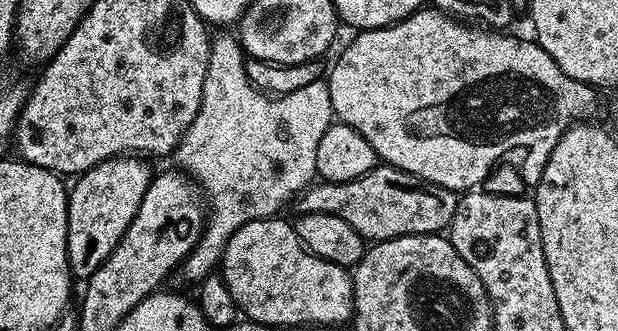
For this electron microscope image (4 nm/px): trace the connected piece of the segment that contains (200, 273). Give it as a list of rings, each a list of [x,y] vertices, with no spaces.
[[[231,31],[216,33],[219,34],[211,37],[211,54],[209,67],[205,71],[201,107],[173,154],[174,160],[179,160],[178,168],[199,186],[205,198],[203,236],[177,270],[178,276],[192,283],[205,280],[220,268],[229,239],[246,221],[282,214],[282,209],[287,204],[288,208],[316,180],[317,147],[321,144],[321,135],[325,135],[335,117],[326,80],[314,81],[280,97],[262,93],[256,85],[251,84],[243,47],[236,34]]]

